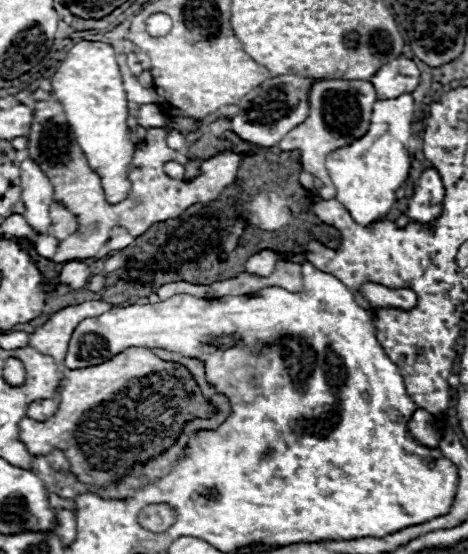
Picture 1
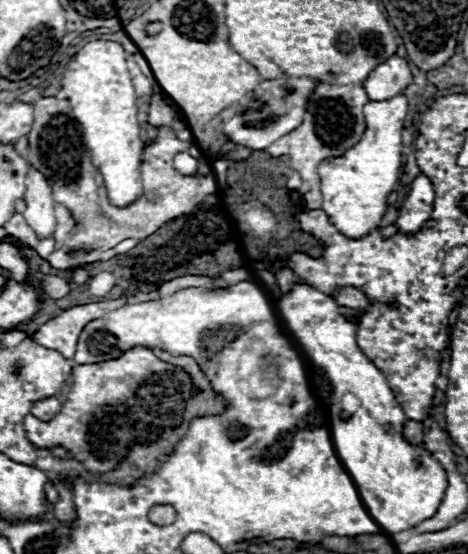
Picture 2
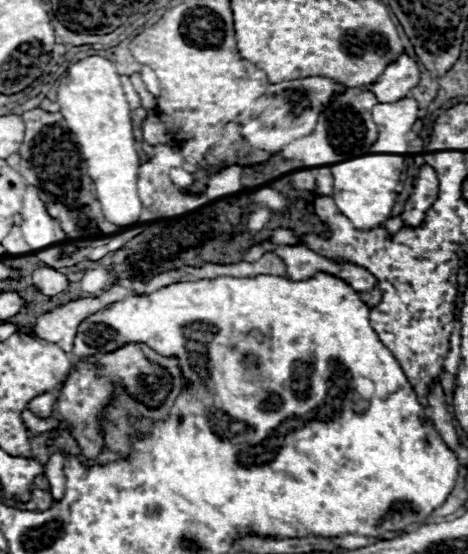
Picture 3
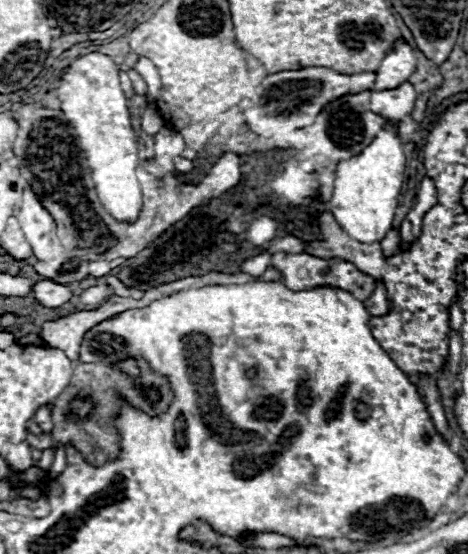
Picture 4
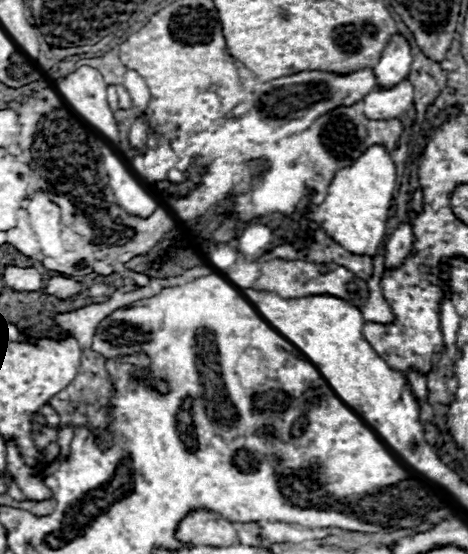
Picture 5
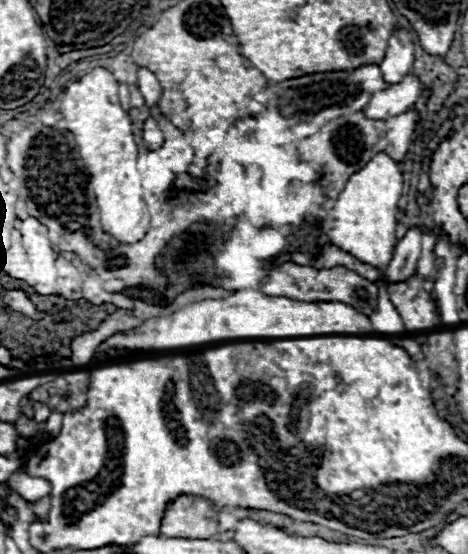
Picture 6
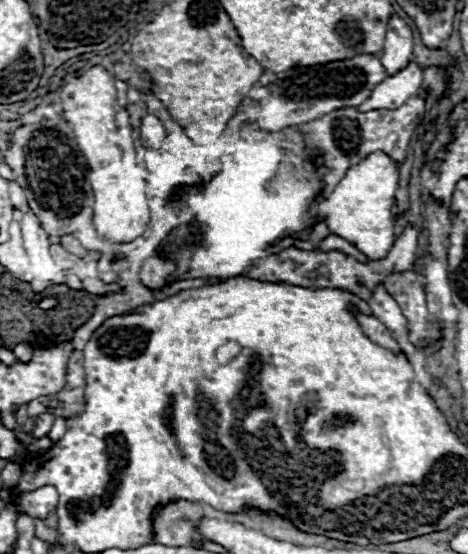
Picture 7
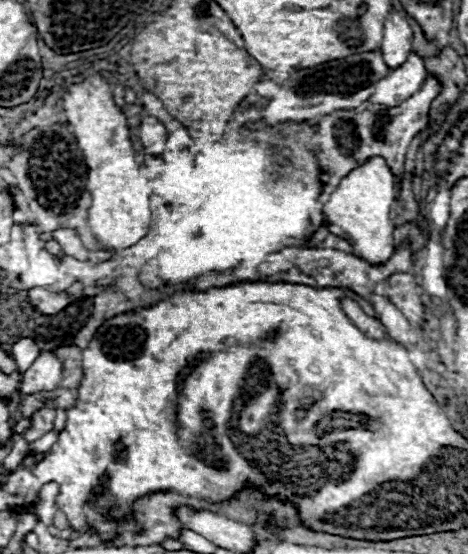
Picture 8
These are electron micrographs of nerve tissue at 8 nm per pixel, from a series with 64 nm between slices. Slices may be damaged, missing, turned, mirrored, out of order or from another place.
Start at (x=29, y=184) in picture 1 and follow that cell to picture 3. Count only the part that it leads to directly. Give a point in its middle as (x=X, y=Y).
(x=38, y=229)

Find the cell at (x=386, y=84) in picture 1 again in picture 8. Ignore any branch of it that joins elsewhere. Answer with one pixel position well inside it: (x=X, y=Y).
(x=398, y=35)

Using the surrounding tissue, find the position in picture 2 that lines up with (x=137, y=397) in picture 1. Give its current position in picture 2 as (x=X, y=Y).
(x=143, y=394)

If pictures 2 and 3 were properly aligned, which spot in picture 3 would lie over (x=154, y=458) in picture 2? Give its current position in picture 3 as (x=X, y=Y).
(x=145, y=453)

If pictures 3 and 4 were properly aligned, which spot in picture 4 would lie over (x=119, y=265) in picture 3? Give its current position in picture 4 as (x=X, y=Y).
(x=121, y=276)

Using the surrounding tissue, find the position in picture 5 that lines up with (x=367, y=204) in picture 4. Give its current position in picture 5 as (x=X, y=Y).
(x=359, y=212)

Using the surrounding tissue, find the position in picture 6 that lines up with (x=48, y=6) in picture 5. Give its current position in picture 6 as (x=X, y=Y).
(x=58, y=4)

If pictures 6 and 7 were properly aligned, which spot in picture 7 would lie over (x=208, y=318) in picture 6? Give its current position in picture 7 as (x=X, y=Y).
(x=205, y=302)

